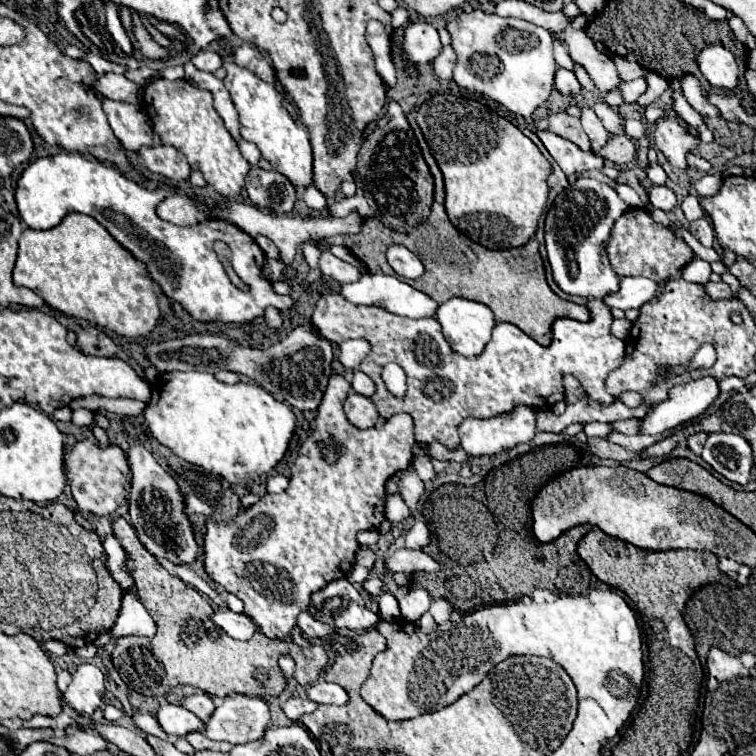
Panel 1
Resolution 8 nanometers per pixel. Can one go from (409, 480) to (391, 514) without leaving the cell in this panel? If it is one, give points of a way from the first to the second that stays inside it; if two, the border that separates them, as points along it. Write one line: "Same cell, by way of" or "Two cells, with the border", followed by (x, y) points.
Two cells, with the border (386, 495), (400, 496), (405, 501), (405, 504), (407, 504), (407, 506), (410, 508), (412, 515)

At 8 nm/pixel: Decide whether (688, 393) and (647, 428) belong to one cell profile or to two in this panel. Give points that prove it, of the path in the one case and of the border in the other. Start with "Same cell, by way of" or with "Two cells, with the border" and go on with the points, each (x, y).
Same cell, by way of (669, 413)

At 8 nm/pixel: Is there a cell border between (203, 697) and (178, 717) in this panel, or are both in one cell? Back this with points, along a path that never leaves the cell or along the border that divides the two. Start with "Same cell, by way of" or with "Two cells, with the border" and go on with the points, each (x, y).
Two cells, with the border (182, 704), (187, 710), (190, 710), (193, 714), (196, 714), (197, 716), (199, 716), (199, 718), (202, 718), (203, 720)

